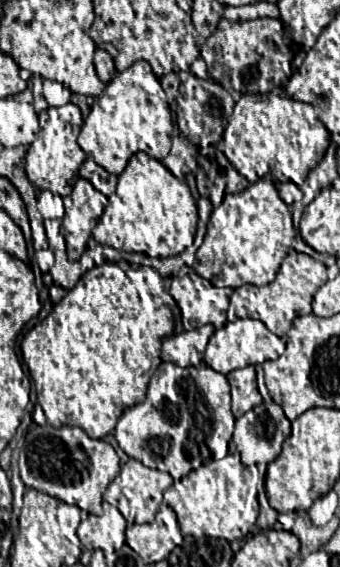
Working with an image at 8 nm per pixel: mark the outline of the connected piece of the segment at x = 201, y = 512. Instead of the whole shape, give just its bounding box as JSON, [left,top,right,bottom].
[152,453,278,541]

